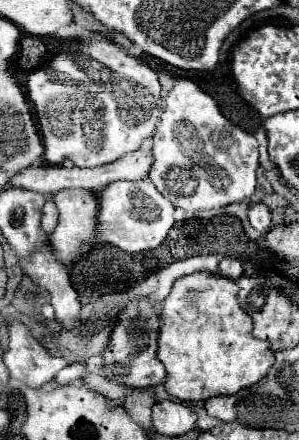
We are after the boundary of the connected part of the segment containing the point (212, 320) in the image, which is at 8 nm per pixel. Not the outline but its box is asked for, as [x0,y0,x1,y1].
[158,271,274,401]

